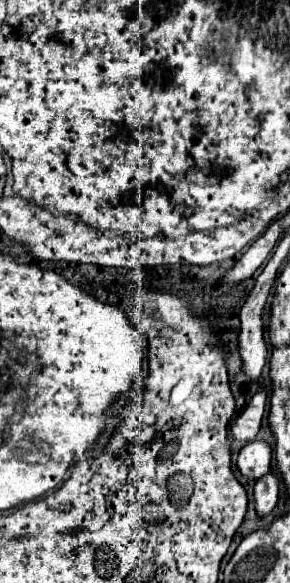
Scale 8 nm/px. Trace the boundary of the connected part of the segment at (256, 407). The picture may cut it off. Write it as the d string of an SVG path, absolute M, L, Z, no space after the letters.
M261 387L261 389L253 395L253 399L249 401L247 409L245 409L245 411L235 419L235 423L231 425L231 435L233 435L235 439L239 439L243 445L249 443L251 439L255 439L255 435L259 433L267 397L269 397L269 391L267 391L265 387Z

